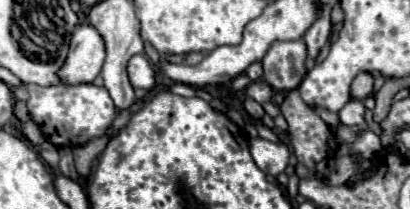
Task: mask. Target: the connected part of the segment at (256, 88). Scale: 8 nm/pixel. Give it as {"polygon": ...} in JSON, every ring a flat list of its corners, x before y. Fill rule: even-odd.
{"polygon":[[256,81,256,83,250,83,246,87,246,95,256,99,258,103,266,103,266,101,272,99,272,87,268,83,264,83,264,81]]}

